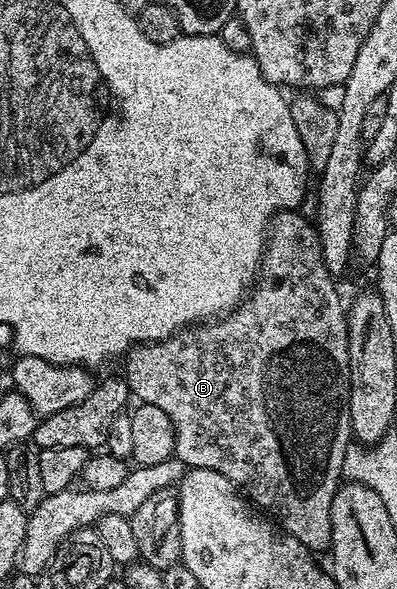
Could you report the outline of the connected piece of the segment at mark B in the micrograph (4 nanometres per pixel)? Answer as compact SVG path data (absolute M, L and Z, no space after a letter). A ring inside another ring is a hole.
M291 210L279 212L274 217L268 229L266 246L262 253L260 279L249 289L248 295L237 308L221 318L181 328L166 340L134 345L124 356L124 361L126 360L124 379L131 393L141 403L156 406L164 410L164 414L168 414L174 431L174 456L181 464L186 465L187 469L203 468L216 470L216 474L224 474L224 478L231 480L267 517L273 518L283 532L296 537L311 552L321 554L321 552L325 553L330 546L332 534L330 507L332 498L343 479L344 454L352 442L348 414L350 397L350 355L346 325L348 316L344 311L344 300L342 304L341 298L338 297L338 288L334 285L337 284L335 277L331 276L322 257L318 229L311 221L309 224L300 213L301 211Z

